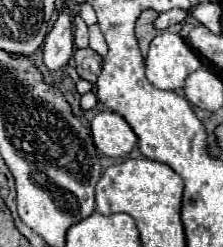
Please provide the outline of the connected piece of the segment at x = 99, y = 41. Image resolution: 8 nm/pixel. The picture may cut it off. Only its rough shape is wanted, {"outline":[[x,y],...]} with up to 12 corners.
{"outline":[[89,27],[89,47],[99,55],[107,49],[101,29]]}

